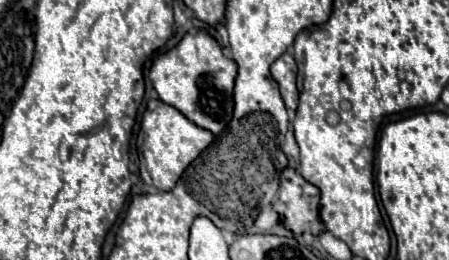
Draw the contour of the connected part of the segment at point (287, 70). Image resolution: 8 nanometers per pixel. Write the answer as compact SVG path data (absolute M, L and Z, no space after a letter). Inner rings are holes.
M282 54L272 66L270 66L272 78L280 86L280 96L286 104L286 108L296 110L298 106L298 90L296 90L296 62L290 54Z

